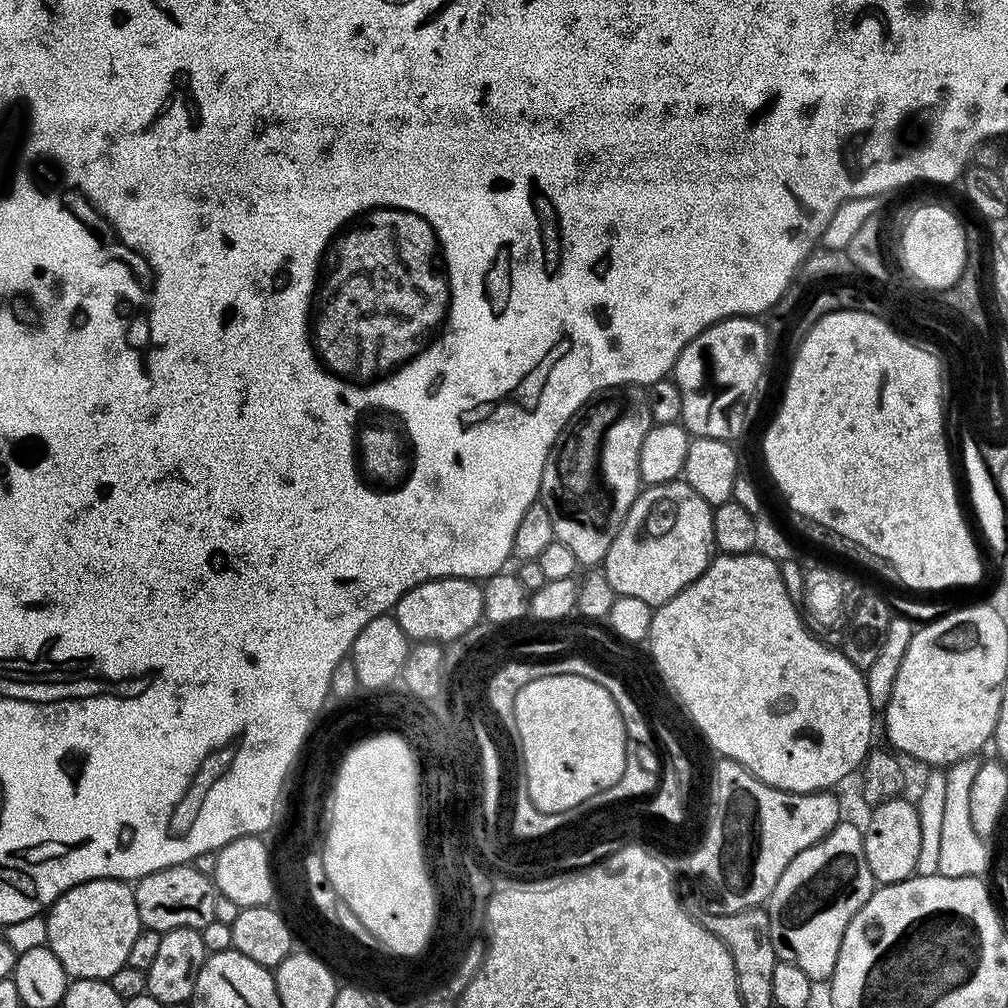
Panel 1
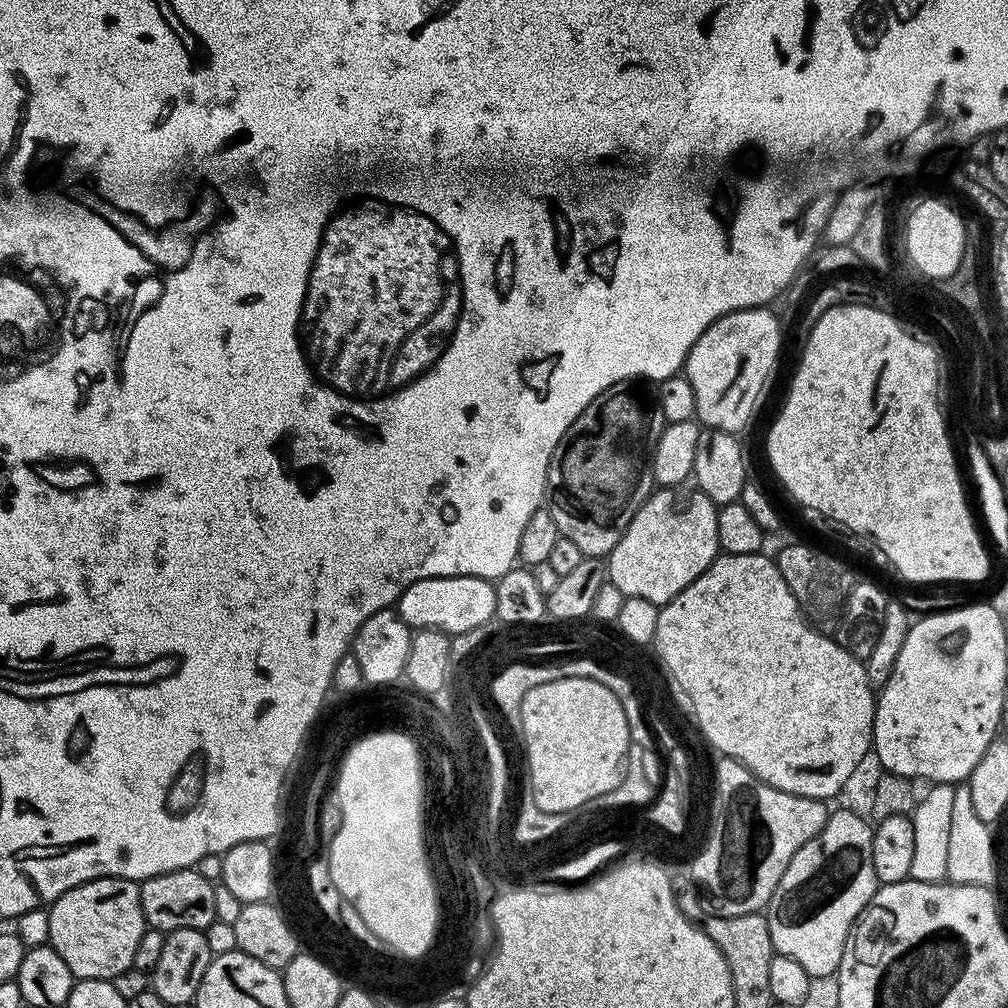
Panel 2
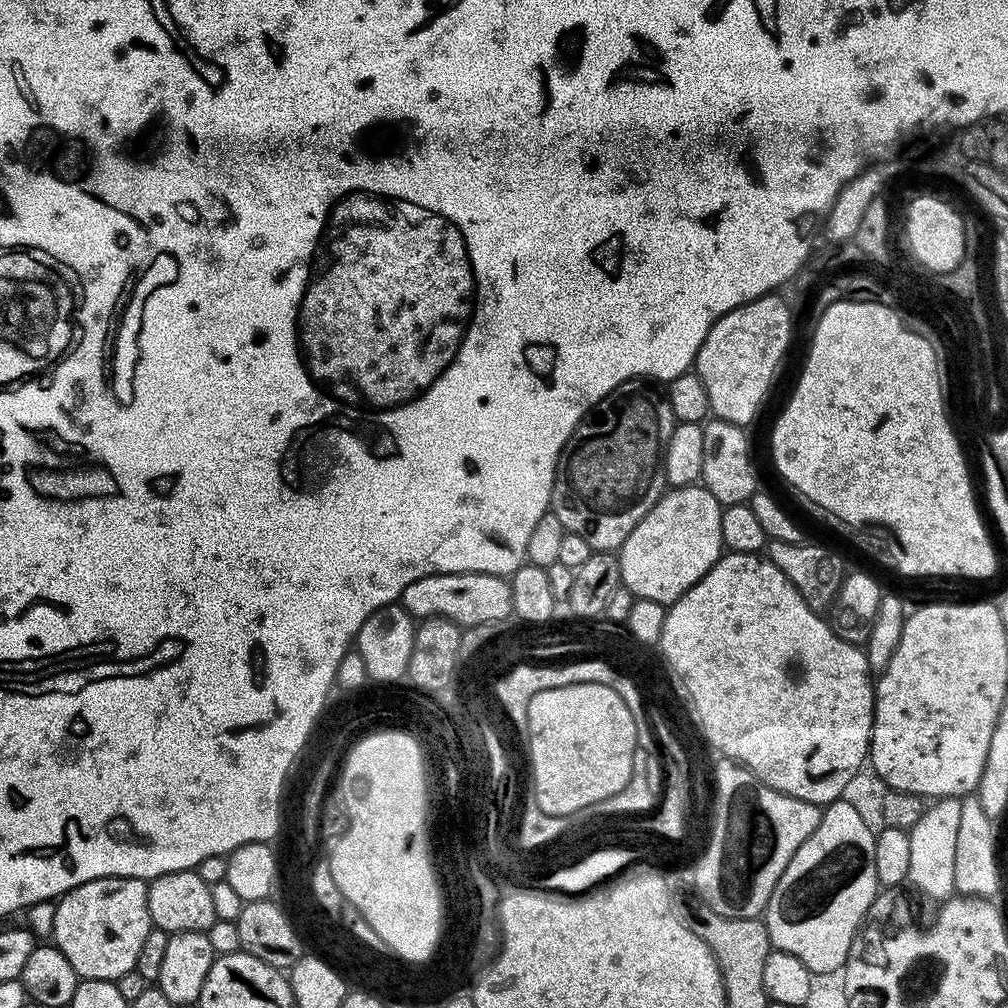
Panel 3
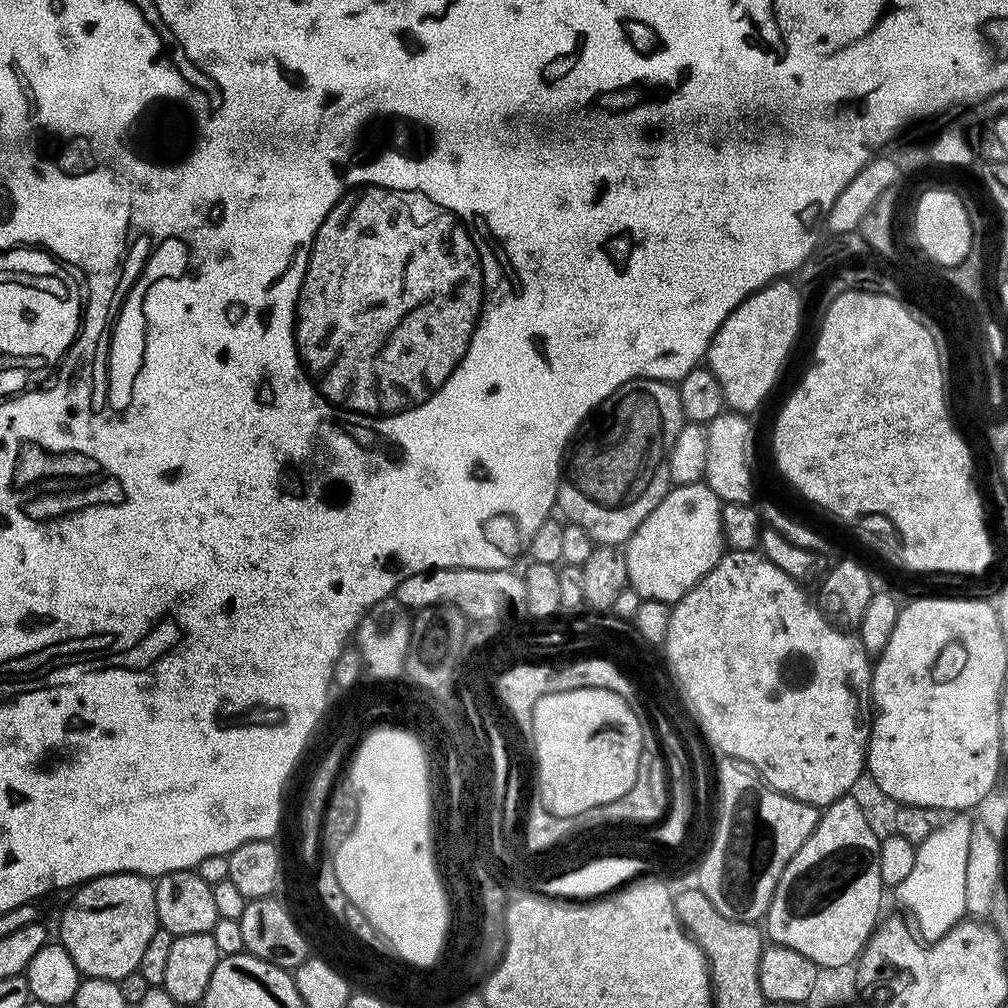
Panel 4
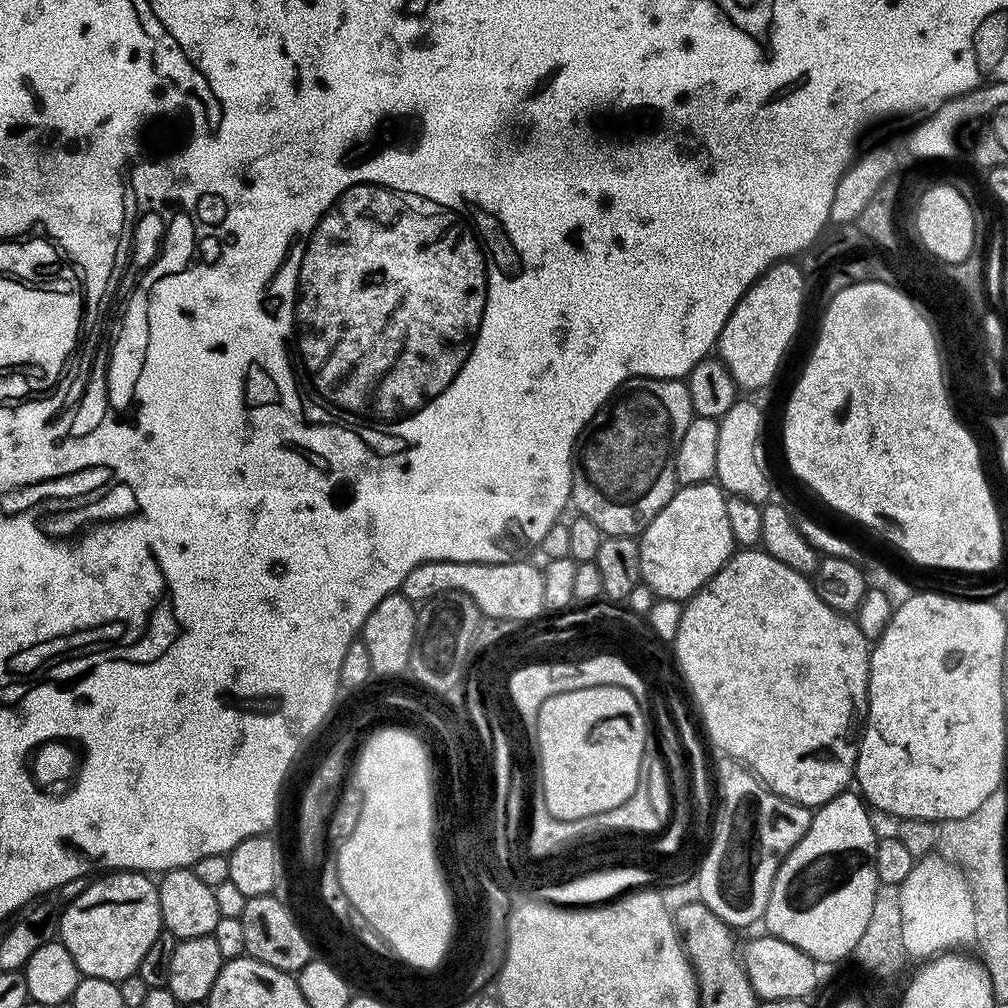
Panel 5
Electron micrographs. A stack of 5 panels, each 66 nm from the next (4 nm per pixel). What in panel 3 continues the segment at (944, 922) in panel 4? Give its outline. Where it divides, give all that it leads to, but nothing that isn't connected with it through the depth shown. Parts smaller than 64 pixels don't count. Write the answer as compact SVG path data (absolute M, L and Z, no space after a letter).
M939 797L908 830L910 859L907 881L913 883L922 893L936 898L938 902L949 899L955 893L954 865L961 814L959 797Z

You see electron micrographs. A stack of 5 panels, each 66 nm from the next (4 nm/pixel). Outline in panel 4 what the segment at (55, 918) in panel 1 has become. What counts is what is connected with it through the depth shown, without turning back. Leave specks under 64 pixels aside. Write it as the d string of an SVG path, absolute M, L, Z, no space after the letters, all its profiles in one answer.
M111 872L108 876L96 876L92 880L87 881L75 889L72 901L68 904L68 909L60 916L60 936L59 943L64 945L64 949L70 954L70 958L74 958L74 966L78 966L81 977L91 978L93 980L115 980L119 982L122 978L126 978L126 974L137 971L142 962L142 954L146 951L146 946L150 943L150 938L154 938L157 930L156 922L156 903L154 902L154 894L156 893L156 885L149 877L140 876L136 872Z

